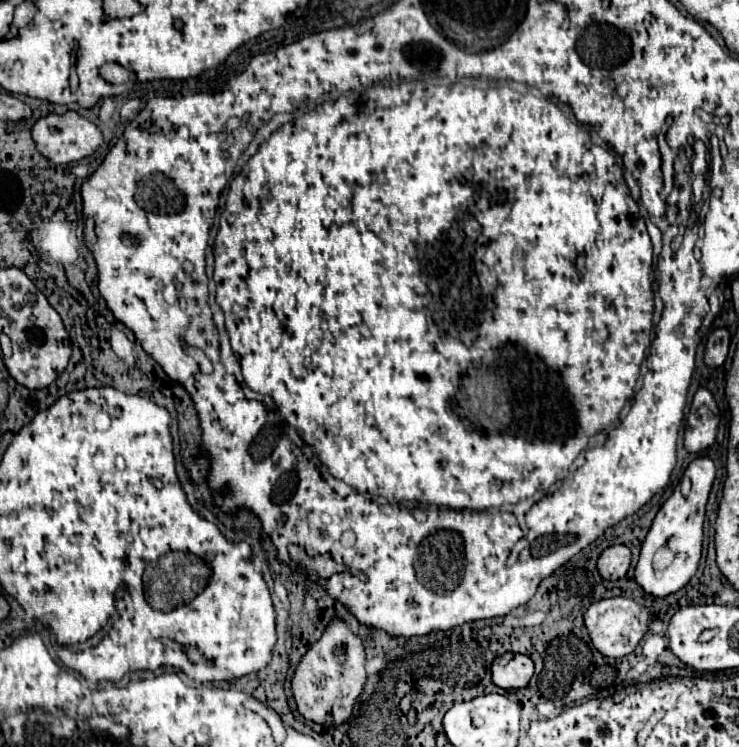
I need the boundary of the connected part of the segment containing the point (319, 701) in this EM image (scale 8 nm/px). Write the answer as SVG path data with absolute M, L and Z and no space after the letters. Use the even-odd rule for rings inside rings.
M334 619L324 631L324 635L308 649L308 653L298 663L292 677L292 693L304 719L310 719L325 727L331 726L331 721L333 725L339 726L352 718L354 705L362 695L366 679L368 677L364 669L364 647L360 637L356 637L346 623ZM336 649L342 649L346 653L344 661L338 659ZM354 683L358 685L356 689L350 687Z

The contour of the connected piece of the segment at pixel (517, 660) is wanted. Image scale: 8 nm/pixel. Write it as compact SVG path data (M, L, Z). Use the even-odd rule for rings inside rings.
M506 653L494 659L492 663L492 681L502 689L520 689L526 687L532 679L534 665L532 659L520 653Z

